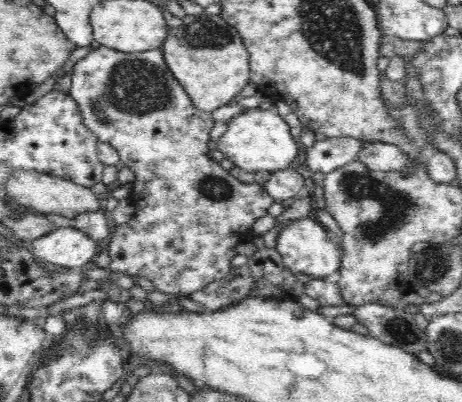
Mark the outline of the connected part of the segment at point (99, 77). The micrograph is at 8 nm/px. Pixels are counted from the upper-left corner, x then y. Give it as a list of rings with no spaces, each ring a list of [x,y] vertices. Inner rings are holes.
[[[100,44],[96,49],[92,48],[84,58],[78,60],[70,71],[72,76],[69,93],[76,101],[76,104],[78,104],[78,108],[80,108],[80,115],[82,120],[84,120],[84,124],[88,126],[91,132],[96,134],[97,141],[112,145],[119,153],[119,158],[125,167],[129,167],[135,173],[135,178],[131,185],[132,191],[129,196],[136,205],[135,213],[128,223],[113,228],[110,237],[104,244],[109,251],[110,263],[108,270],[135,277],[144,277],[152,281],[156,290],[165,294],[184,297],[204,289],[212,281],[224,278],[232,269],[232,260],[236,255],[239,255],[236,252],[236,246],[243,241],[248,231],[252,230],[254,223],[268,213],[269,207],[275,202],[275,199],[270,197],[258,183],[244,183],[240,181],[231,173],[228,173],[228,170],[224,170],[220,163],[211,158],[208,153],[208,141],[210,141],[210,130],[215,122],[211,112],[194,107],[186,90],[168,69],[161,49],[128,53]]]

